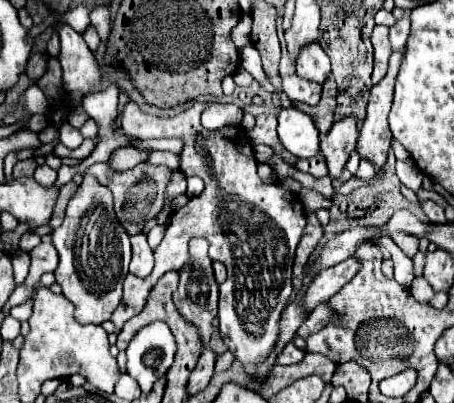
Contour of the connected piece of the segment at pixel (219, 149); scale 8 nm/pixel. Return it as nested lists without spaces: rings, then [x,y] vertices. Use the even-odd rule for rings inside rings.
[[[128,102],[124,108],[124,118],[122,118],[122,130],[130,138],[182,138],[184,148],[178,154],[180,160],[180,172],[184,176],[200,176],[206,184],[204,192],[196,198],[191,198],[188,203],[178,208],[170,216],[170,224],[166,228],[166,236],[154,250],[154,270],[148,278],[136,278],[132,274],[126,276],[124,280],[124,302],[126,306],[118,306],[112,314],[112,322],[116,326],[116,332],[122,330],[122,326],[136,314],[142,312],[150,288],[162,278],[166,272],[174,270],[180,272],[182,266],[190,264],[190,254],[188,254],[188,242],[190,238],[206,238],[210,242],[210,258],[220,260],[228,268],[228,278],[224,284],[220,284],[220,306],[218,306],[218,320],[220,320],[220,334],[222,340],[226,342],[228,350],[236,354],[236,358],[250,370],[250,366],[256,366],[260,360],[264,360],[270,350],[274,348],[276,336],[278,336],[278,320],[292,296],[292,264],[294,264],[294,252],[296,246],[302,238],[304,226],[306,226],[306,212],[296,198],[296,194],[282,190],[276,182],[264,184],[258,174],[256,174],[256,158],[252,144],[246,138],[246,132],[240,126],[222,126],[218,130],[206,130],[200,124],[200,114],[210,106],[210,102],[194,102],[186,112],[180,112],[176,116],[160,118],[154,114],[146,114],[140,110],[136,102]]]

